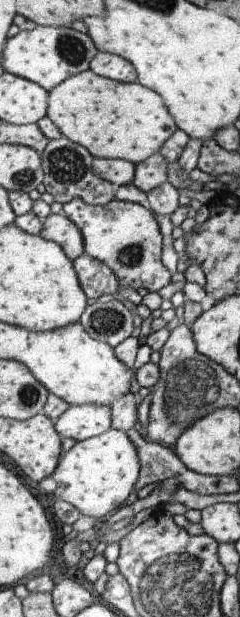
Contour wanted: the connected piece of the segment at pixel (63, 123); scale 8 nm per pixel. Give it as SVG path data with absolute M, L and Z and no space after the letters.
M85 70L49 90L47 117L64 137L83 146L93 157L126 159L134 164L159 152L177 124L162 97L140 83L123 83Z

